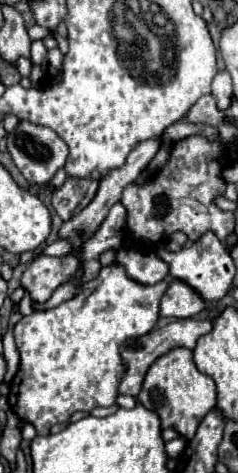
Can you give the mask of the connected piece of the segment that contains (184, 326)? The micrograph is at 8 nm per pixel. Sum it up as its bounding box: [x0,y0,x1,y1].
[118,318,212,396]

